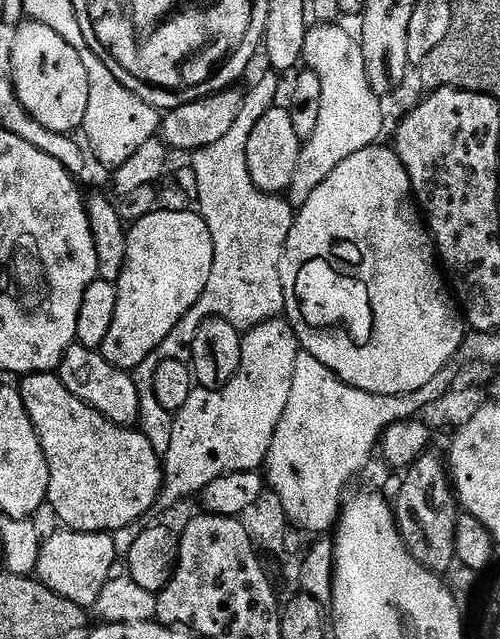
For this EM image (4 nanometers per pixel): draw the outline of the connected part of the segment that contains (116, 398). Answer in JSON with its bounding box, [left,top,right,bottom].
[58,343,140,426]

